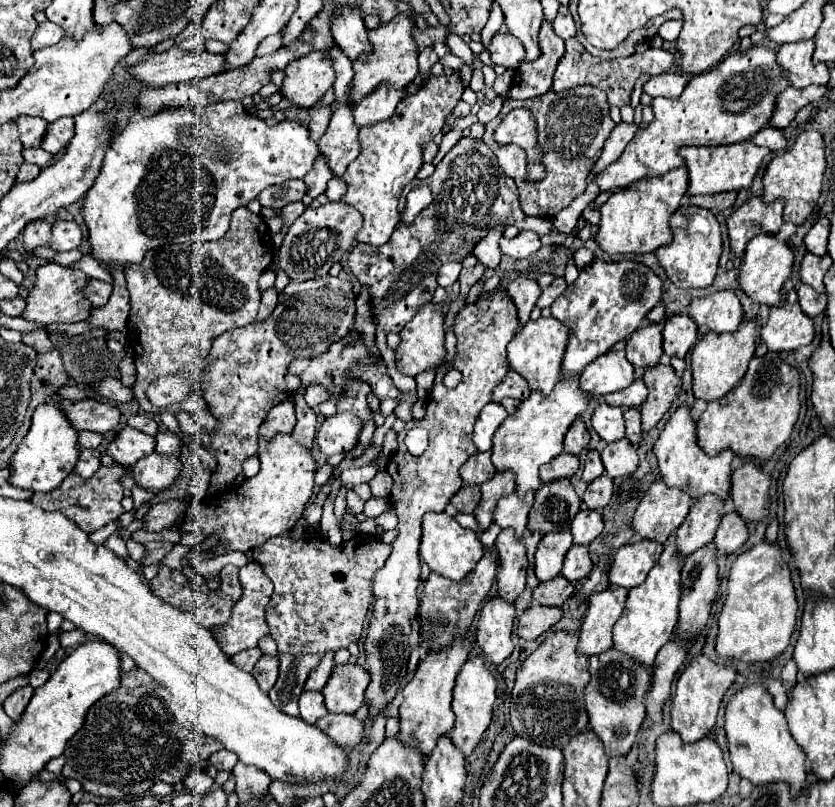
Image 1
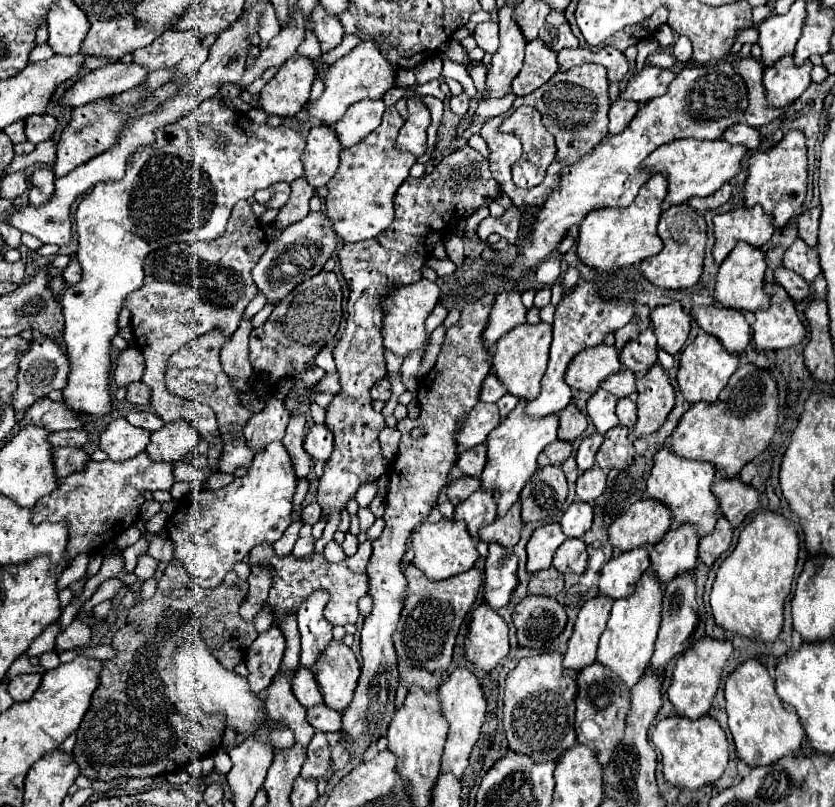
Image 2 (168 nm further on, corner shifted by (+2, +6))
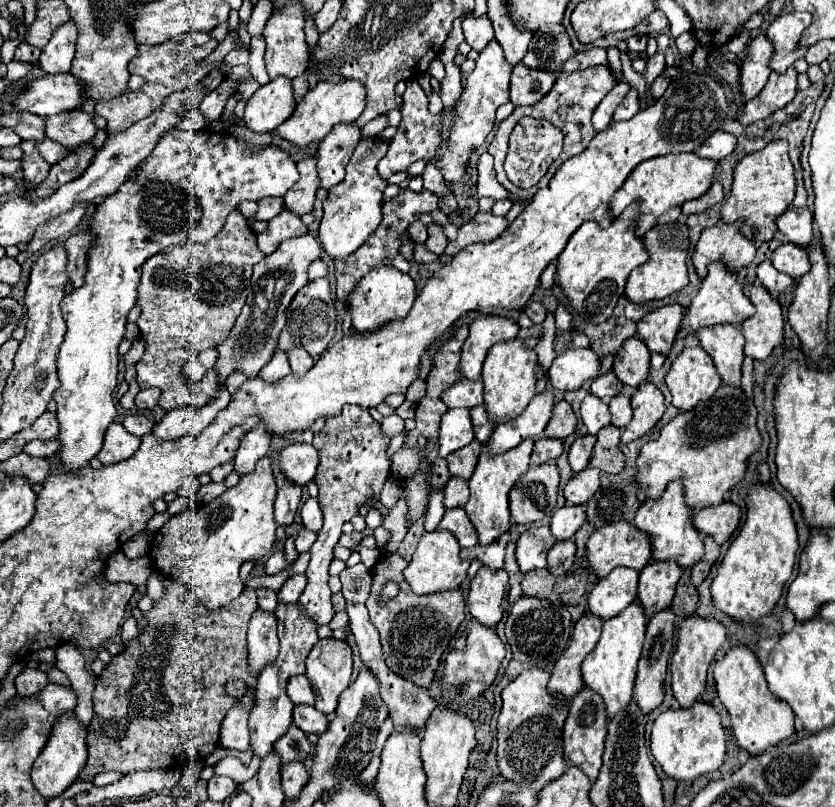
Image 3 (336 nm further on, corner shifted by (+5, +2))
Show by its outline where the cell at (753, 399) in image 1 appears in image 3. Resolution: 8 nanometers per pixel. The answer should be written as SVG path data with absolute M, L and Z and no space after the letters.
M725 384L707 402L697 404L689 412L679 412L637 456L635 482L641 488L639 498L657 500L669 482L681 480L687 508L701 510L721 504L729 490L743 478L747 458L761 446L755 420L757 410L753 400L747 400L741 388L727 388Z

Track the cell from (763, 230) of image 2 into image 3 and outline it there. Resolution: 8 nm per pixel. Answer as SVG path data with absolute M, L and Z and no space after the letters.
M717 224L705 228L693 250L693 266L699 278L707 276L707 264L721 262L731 270L741 270L755 258L755 246L751 240L741 236L741 224Z

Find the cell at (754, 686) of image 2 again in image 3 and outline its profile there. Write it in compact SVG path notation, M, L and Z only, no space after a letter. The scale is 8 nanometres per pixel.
M739 644L729 648L727 654L715 662L713 678L715 678L719 700L723 702L723 706L731 716L735 740L749 754L765 752L767 748L777 746L781 740L787 740L795 732L793 726L795 716L791 714L789 704L783 704L783 700L777 700L771 694L771 690L767 688L763 666L747 646Z

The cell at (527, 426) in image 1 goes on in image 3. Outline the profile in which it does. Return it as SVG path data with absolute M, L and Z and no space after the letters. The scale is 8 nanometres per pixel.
M523 440L523 444L519 444L511 452L505 452L503 456L489 456L487 450L483 448L481 458L477 462L477 468L475 468L473 476L469 478L471 498L469 498L469 502L465 506L465 512L467 512L469 520L473 522L477 534L479 534L479 544L481 546L491 544L503 532L509 530L509 504L507 504L507 496L509 496L509 490L513 488L513 484L519 480L519 476L523 472L527 472L529 464L531 464L529 462L531 460L531 450L533 450L533 440Z

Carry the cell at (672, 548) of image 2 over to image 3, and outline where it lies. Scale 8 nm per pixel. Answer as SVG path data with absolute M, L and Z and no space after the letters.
M647 564L647 568L643 568L639 576L639 602L647 618L671 606L679 578L681 572L675 564Z

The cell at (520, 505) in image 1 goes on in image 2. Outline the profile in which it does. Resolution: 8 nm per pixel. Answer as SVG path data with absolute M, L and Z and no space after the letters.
M520 500L506 512L506 516L496 518L490 526L484 526L478 534L480 540L486 542L498 542L506 548L512 548L520 540L520 530L522 530L522 520L520 520Z

